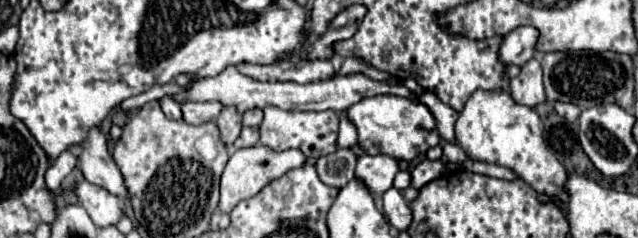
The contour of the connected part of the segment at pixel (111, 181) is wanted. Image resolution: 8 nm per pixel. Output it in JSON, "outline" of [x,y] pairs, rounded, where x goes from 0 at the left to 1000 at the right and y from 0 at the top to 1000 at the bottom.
{"outline":[[[144,538],[129,613],[132,639],[122,706],[129,714],[132,748],[157,790],[166,790],[172,815],[185,832],[201,832],[194,748],[169,639],[166,571],[157,555],[157,538]]]}

